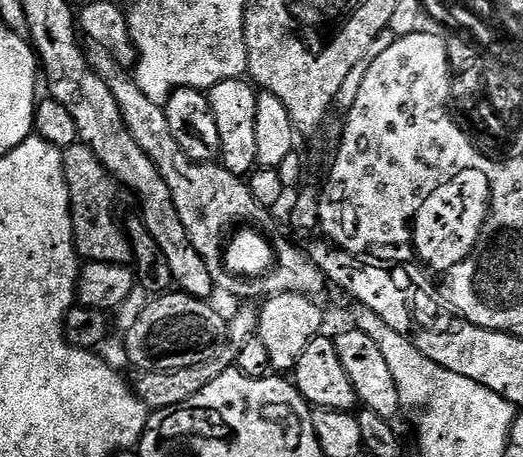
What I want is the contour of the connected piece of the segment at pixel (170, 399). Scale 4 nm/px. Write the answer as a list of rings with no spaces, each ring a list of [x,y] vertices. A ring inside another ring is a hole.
[[[241,310],[229,322],[229,337],[226,338],[224,346],[218,350],[211,360],[207,360],[203,364],[195,364],[191,368],[179,368],[178,370],[147,370],[138,373],[137,379],[132,379],[131,385],[134,394],[150,411],[162,410],[163,408],[171,408],[183,404],[183,400],[191,400],[191,396],[195,396],[195,392],[203,392],[203,388],[207,388],[207,384],[211,384],[211,380],[215,380],[215,376],[223,376],[225,370],[230,369],[236,363],[239,352],[243,348],[243,344],[247,344],[249,338],[254,337],[257,332],[258,311]]]

